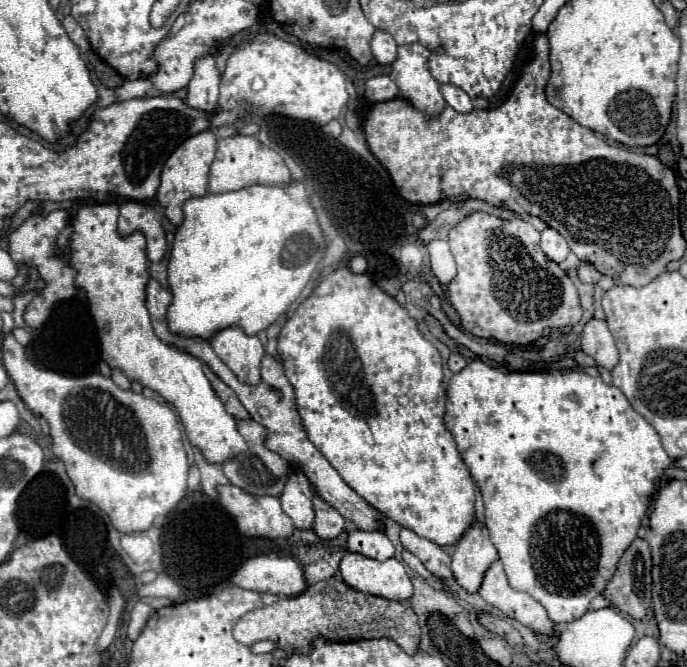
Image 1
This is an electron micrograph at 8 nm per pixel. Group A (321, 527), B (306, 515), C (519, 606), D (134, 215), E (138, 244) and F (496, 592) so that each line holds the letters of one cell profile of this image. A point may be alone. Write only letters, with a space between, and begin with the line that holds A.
A
B
C F
D
E

